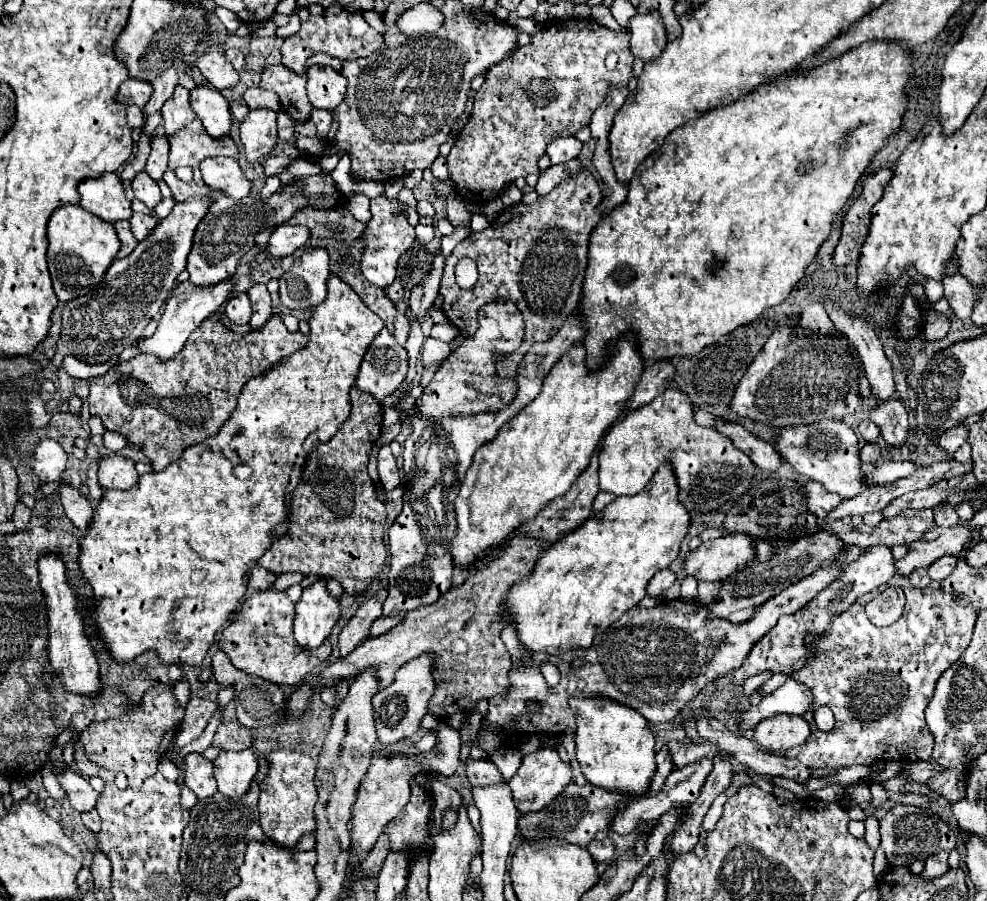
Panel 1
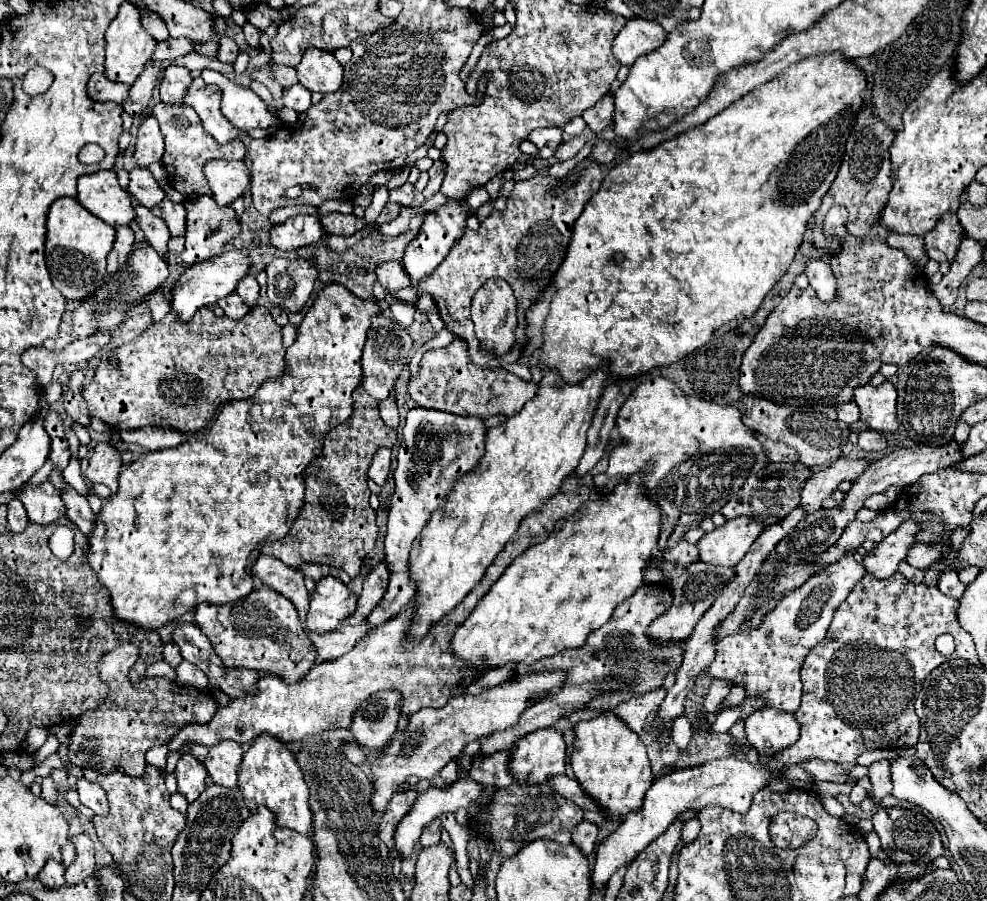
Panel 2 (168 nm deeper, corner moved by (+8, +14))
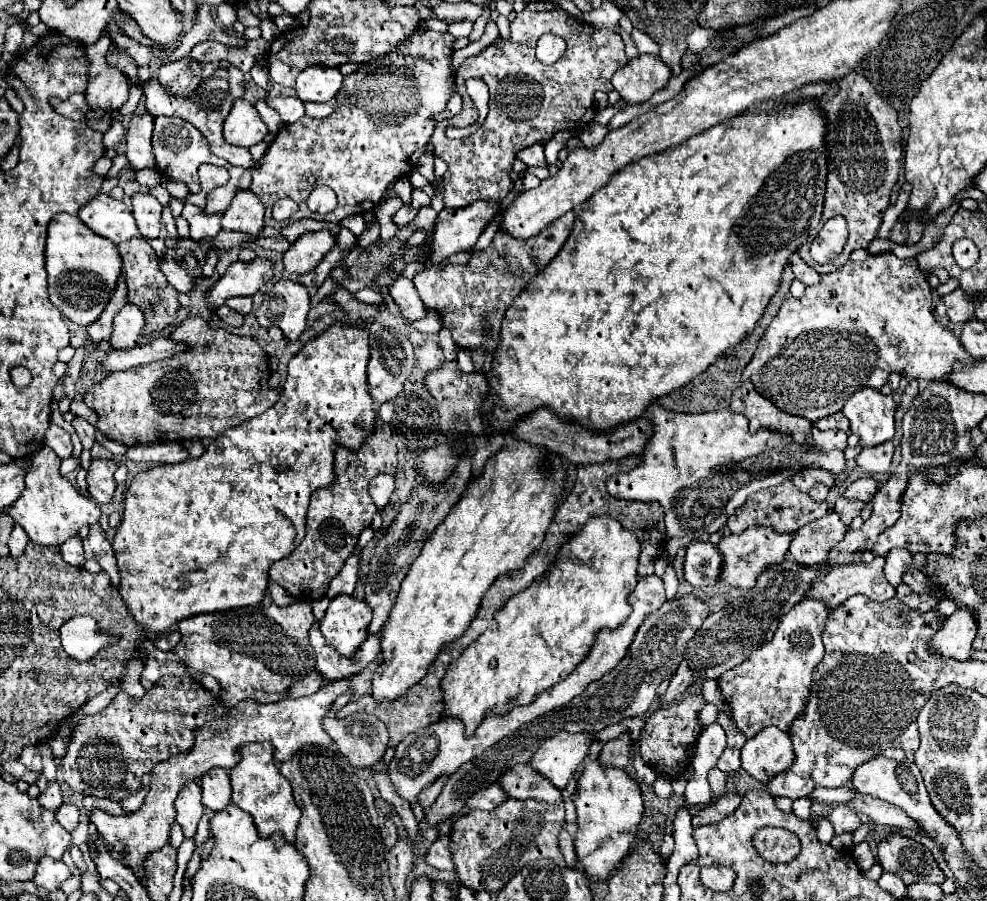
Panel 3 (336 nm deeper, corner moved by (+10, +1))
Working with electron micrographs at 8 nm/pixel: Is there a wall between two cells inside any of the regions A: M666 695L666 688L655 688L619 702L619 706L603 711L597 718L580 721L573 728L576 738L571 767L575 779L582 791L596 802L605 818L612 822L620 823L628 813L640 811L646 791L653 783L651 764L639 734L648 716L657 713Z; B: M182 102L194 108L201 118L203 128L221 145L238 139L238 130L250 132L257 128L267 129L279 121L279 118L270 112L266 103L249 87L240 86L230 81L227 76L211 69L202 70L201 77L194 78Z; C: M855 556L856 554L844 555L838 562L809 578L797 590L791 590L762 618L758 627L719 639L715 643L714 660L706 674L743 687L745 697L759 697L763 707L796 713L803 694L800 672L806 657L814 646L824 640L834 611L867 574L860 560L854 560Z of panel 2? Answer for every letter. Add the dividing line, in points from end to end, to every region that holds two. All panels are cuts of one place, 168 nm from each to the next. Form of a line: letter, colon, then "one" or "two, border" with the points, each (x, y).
A: two, border (610, 709), (630, 729), (638, 734)
B: two, border (200, 77), (206, 82), (214, 83), (221, 91), (219, 110), (238, 129)
C: one

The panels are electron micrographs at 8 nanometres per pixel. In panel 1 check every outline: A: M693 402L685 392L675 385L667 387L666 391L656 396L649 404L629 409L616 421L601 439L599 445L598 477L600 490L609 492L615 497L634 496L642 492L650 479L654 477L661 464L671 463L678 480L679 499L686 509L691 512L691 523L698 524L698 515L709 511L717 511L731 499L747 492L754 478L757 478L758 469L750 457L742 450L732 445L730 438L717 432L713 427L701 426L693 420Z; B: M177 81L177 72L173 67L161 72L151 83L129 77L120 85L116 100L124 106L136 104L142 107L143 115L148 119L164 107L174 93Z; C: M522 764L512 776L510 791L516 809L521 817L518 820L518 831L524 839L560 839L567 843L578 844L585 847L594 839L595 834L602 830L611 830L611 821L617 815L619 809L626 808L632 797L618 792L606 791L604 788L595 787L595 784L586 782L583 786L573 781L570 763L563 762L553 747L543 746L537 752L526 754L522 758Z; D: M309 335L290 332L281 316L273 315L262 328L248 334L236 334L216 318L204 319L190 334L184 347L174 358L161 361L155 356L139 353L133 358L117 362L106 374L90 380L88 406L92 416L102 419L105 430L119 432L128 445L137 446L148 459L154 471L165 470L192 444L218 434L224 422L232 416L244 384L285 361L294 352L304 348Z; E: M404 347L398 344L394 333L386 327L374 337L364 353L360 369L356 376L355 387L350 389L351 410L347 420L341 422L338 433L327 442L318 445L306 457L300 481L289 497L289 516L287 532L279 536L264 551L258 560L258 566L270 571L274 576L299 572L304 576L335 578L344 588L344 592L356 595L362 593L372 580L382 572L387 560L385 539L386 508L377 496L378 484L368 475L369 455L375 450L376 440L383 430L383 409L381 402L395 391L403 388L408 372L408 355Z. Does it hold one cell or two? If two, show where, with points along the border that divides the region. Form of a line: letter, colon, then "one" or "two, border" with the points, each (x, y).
A: one
B: two, border (151, 83), (152, 95), (142, 107)
C: two, border (572, 781), (542, 809), (521, 815)
D: one
E: two, border (355, 387), (357, 386), (367, 391), (380, 402)

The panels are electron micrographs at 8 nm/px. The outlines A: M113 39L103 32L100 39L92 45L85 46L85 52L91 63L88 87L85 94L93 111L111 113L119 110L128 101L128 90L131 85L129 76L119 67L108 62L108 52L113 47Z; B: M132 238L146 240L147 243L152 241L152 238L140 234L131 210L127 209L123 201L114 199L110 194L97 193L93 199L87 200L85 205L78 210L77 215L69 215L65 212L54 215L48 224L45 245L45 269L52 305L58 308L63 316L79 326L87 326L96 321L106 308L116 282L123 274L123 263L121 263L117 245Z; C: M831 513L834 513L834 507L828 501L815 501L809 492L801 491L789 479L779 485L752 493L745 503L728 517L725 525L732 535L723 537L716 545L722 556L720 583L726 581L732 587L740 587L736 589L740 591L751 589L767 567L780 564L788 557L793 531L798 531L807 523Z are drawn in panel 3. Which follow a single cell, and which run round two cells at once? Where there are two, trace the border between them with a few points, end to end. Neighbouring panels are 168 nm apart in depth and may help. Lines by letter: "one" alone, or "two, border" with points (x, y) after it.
A: one
B: two, border (76, 216), (94, 233), (107, 238), (116, 245)
C: two, border (732, 534), (755, 525), (769, 526), (778, 532), (788, 532), (790, 534)

